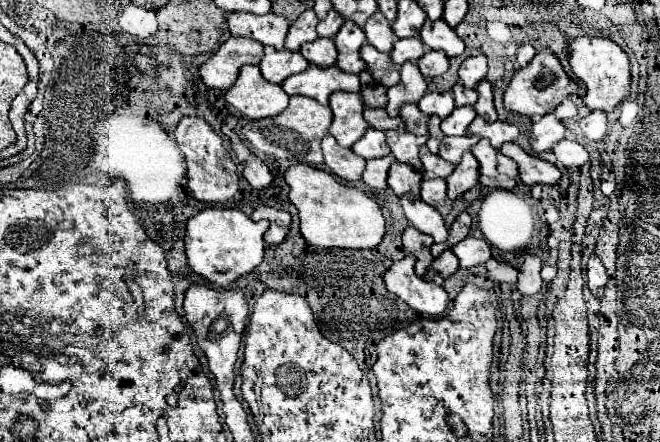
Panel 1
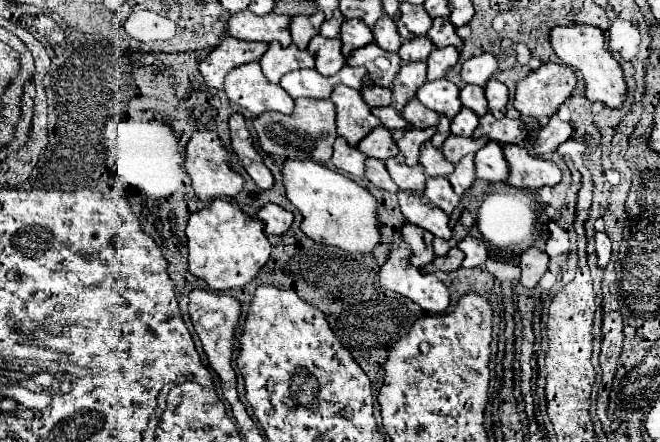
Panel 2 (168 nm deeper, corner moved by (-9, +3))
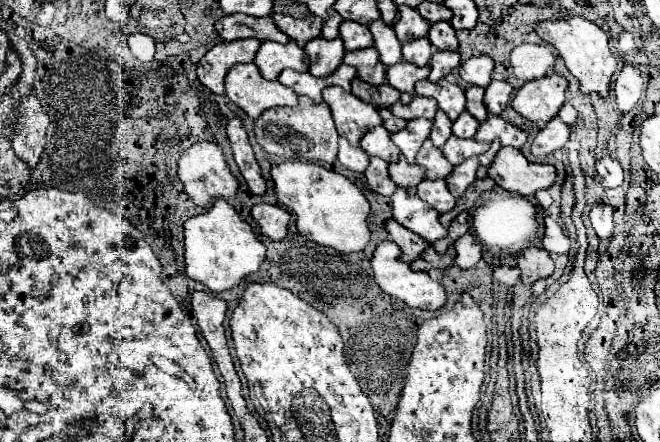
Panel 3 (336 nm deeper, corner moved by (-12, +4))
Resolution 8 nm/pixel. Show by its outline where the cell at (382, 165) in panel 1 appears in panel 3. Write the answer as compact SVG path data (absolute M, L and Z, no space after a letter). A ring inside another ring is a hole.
M370 158L370 166L366 168L366 180L370 188L382 196L392 196L396 186L388 174L388 164L380 158Z

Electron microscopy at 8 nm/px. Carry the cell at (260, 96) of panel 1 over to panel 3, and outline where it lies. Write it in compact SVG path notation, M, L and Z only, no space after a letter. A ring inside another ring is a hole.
M254 62L236 64L226 74L226 96L238 104L250 118L276 106L296 106L298 96L278 80L266 80Z

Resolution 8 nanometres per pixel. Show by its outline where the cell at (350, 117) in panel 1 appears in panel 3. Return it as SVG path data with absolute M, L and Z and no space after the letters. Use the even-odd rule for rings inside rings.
M340 86L324 88L324 102L330 106L336 130L344 136L352 146L358 146L362 136L382 124L382 118L376 106L362 102L352 92L344 92Z

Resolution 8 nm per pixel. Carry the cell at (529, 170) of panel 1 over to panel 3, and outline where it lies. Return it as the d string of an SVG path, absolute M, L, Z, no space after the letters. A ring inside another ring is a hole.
M512 146L500 148L488 176L508 192L532 196L542 188L550 188L556 178L556 168L550 164L534 164Z

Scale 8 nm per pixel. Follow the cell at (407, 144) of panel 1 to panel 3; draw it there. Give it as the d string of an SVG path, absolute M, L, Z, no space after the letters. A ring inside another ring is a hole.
M424 118L410 120L404 130L392 134L392 142L400 148L400 152L406 156L408 162L414 162L414 156L420 150L422 142L430 136L430 130L432 130L430 120L424 120Z

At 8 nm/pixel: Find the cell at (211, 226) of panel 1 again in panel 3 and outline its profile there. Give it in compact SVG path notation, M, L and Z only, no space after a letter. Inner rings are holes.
M216 200L216 204L208 212L188 218L184 222L184 236L186 274L188 278L202 282L212 292L224 292L238 286L248 274L254 274L266 260L264 242L226 200Z

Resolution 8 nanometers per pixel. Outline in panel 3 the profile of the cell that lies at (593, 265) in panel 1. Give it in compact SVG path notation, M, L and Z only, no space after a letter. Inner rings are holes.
M596 204L590 212L590 222L598 234L600 240L608 240L614 232L614 224L612 224L612 210L606 208L604 204Z

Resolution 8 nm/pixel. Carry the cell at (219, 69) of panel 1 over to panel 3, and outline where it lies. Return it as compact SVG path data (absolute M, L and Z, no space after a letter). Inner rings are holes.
M256 38L216 44L198 62L198 80L214 94L224 94L224 76L230 66L240 62L252 62L260 44L262 42Z

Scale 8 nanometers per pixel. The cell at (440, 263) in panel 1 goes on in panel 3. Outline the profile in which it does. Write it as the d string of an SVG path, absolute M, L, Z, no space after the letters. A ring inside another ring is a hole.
M432 246L420 256L424 262L428 262L432 268L440 268L440 270L446 270L454 264L454 258L456 258L456 250L450 246L444 254L438 254Z

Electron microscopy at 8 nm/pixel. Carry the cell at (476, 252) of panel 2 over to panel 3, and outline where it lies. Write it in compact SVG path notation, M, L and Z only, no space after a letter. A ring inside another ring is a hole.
M464 234L460 240L456 240L454 248L458 252L456 264L460 268L474 268L482 258L482 244L472 234Z

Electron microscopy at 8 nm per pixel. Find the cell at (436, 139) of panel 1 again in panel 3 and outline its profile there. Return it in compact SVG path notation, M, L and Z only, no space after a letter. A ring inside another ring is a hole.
M438 110L436 112L436 118L434 118L434 126L432 126L432 134L430 134L430 140L432 144L436 144L436 148L442 148L444 142L452 136L452 122L450 118Z

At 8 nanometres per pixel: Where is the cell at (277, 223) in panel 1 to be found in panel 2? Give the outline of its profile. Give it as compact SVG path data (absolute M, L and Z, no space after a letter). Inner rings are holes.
M267 203L265 207L259 209L257 219L261 223L265 223L267 235L283 235L293 223L293 213L275 205L275 203Z

